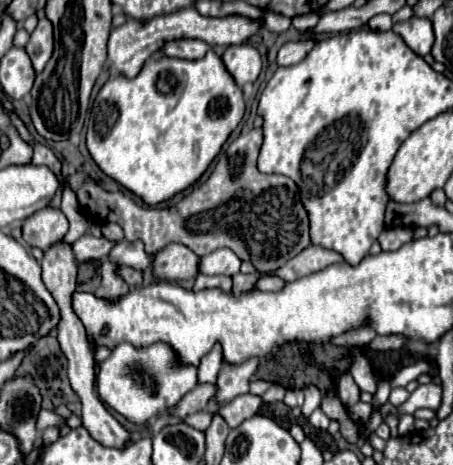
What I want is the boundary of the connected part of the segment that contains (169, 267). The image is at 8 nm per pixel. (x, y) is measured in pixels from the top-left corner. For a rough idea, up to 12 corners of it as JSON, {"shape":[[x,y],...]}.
{"shape":[[172,243],[154,257],[154,275],[194,279],[200,257]]}

